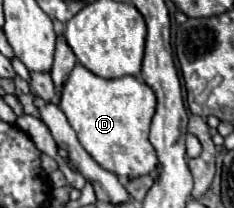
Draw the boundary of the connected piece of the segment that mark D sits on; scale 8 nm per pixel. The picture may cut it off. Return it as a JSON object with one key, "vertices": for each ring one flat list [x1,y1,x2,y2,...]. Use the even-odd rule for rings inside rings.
{"vertices":[[76,63,62,85,60,109,68,117,68,123,78,135,82,147,104,169,132,179,152,173,158,165,154,147,148,139,150,121,156,111,156,95,144,81,136,77,102,79]]}

